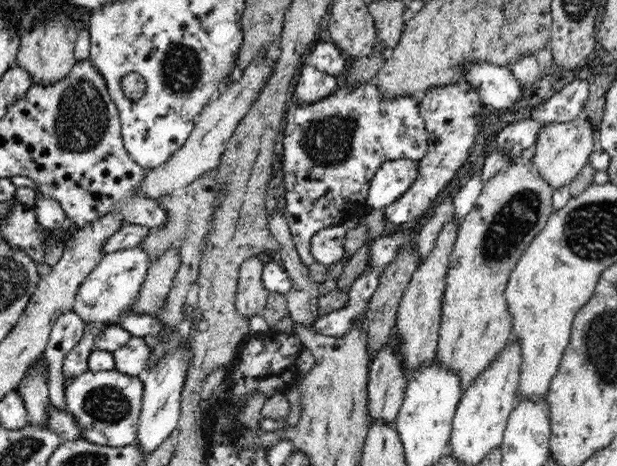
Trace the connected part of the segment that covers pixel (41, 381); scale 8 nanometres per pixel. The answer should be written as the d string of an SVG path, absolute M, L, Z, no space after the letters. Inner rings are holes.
M41 355L28 367L16 390L23 398L33 427L49 429L46 419L46 407L50 401L48 387L47 361Z

